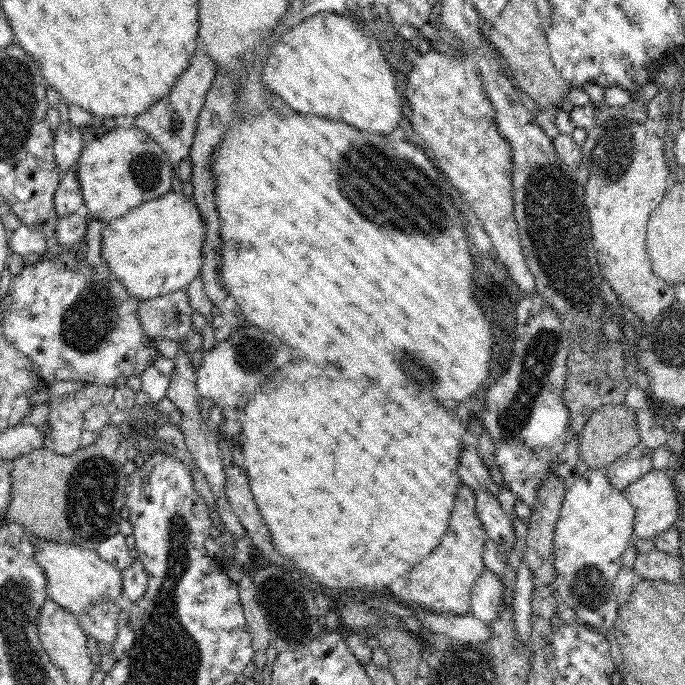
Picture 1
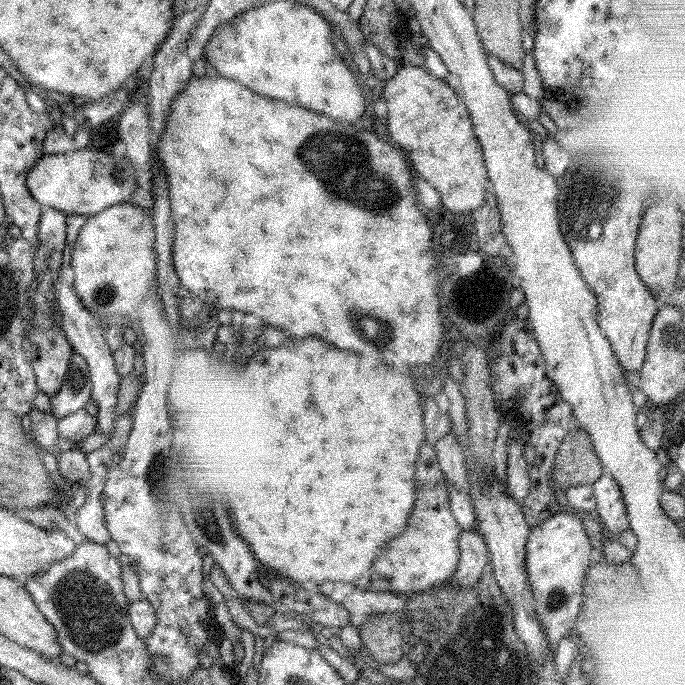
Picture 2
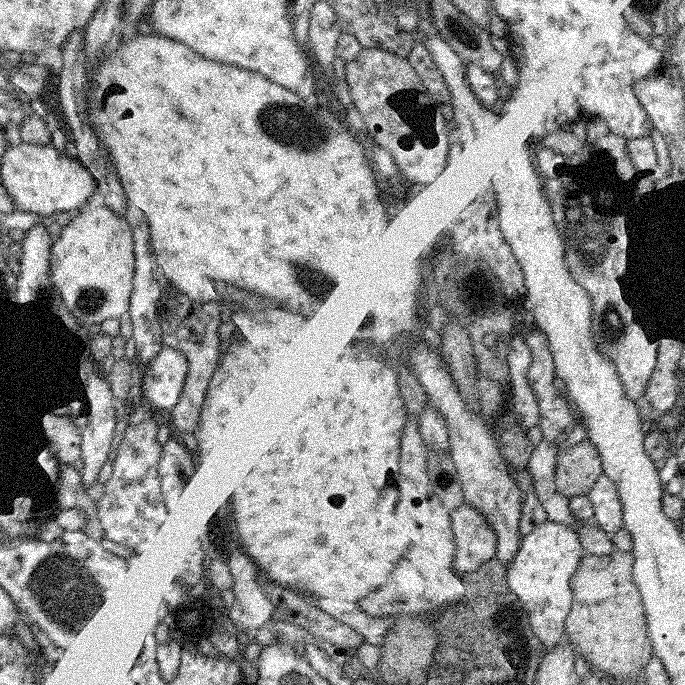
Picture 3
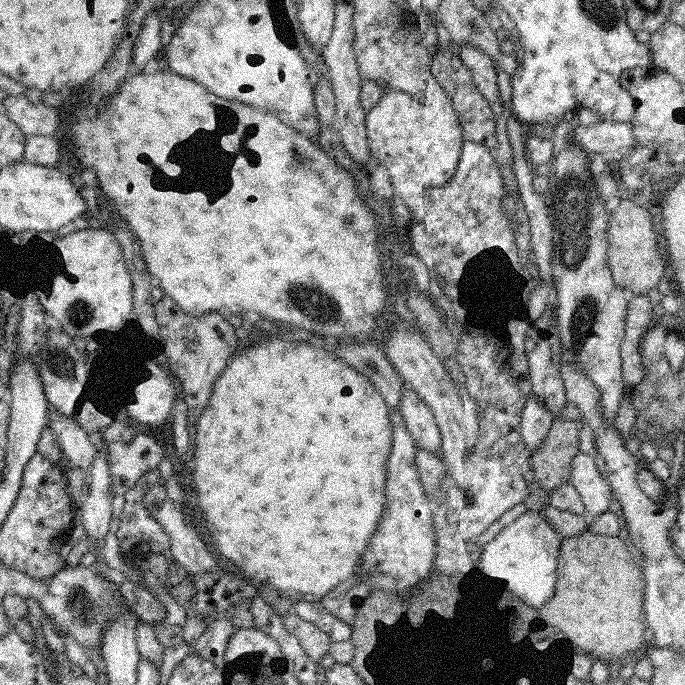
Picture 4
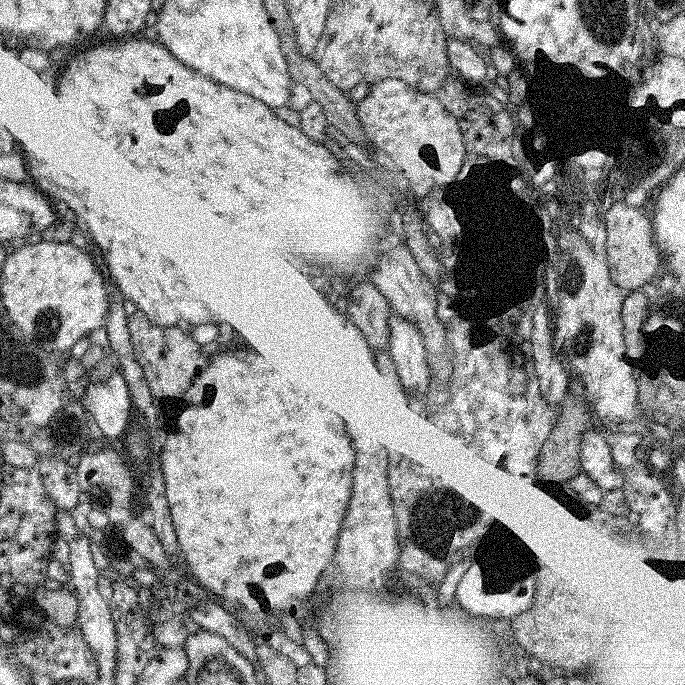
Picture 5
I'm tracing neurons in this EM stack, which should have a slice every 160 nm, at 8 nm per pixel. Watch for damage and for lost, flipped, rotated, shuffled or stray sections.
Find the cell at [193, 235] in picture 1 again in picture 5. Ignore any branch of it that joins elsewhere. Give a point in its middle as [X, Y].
[57, 293]

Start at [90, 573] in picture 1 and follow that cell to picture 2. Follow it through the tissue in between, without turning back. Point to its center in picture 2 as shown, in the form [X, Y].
[14, 548]

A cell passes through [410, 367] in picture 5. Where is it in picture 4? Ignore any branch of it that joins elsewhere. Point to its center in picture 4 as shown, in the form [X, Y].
[420, 421]

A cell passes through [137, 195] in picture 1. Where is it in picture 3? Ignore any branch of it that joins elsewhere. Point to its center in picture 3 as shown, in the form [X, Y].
[42, 180]

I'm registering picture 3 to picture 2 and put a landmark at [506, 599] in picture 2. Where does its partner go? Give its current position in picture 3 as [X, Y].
[511, 599]

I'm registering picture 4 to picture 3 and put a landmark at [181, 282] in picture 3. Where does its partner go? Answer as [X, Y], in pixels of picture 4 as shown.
[189, 301]

